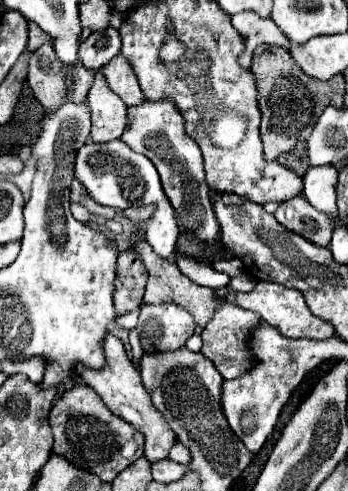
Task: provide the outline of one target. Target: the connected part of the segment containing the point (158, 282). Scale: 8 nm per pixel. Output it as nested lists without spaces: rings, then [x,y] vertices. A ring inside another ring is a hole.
[[[140,242],[138,248],[136,248],[136,252],[140,254],[140,258],[142,258],[142,262],[144,262],[146,270],[148,270],[148,284],[146,284],[144,302],[146,302],[146,304],[174,302],[174,304],[186,308],[186,310],[194,316],[196,324],[204,328],[204,326],[212,320],[214,312],[216,312],[218,306],[224,302],[224,298],[216,296],[214,290],[210,290],[210,288],[206,288],[206,286],[194,284],[190,278],[186,278],[186,276],[178,270],[178,266],[176,266],[172,260],[162,260],[156,252],[152,252],[152,248],[150,248],[146,242]]]

